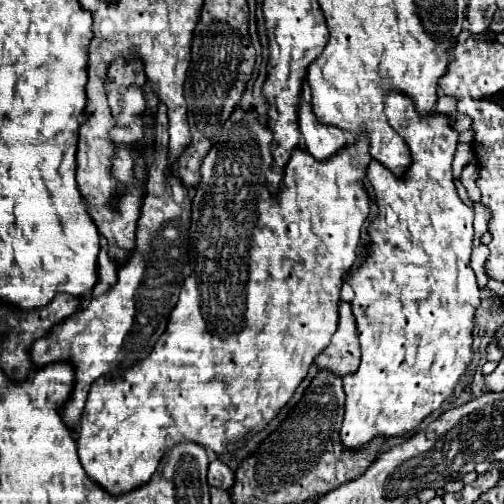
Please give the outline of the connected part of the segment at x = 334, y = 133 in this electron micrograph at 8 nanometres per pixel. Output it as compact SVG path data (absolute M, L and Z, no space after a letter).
M301 100L299 106L299 130L303 134L307 150L311 150L315 158L325 158L327 154L335 154L339 146L347 146L347 142L351 142L353 138L351 134L339 130L337 126L319 122L307 100Z

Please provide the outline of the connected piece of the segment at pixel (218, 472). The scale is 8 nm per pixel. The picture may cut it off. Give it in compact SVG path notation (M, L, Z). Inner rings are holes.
M219 458L211 460L209 464L209 474L207 474L207 480L211 486L219 486L219 488L231 488L233 482L235 482L235 474L233 470L229 470Z

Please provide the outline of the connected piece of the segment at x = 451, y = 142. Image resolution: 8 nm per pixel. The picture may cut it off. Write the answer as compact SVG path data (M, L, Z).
M399 90L385 94L385 116L409 146L411 164L401 178L383 174L383 164L379 162L371 162L367 168L367 180L371 182L379 214L367 226L365 256L347 272L347 284L355 290L351 310L357 320L361 346L357 372L343 378L347 400L341 442L347 448L357 448L375 434L399 436L415 430L427 414L435 412L451 396L459 376L471 362L473 314L481 302L477 278L471 268L473 208L465 206L457 196L451 174L459 134L451 128L447 114L431 112L429 116L421 116L413 100L403 92L399 94Z

